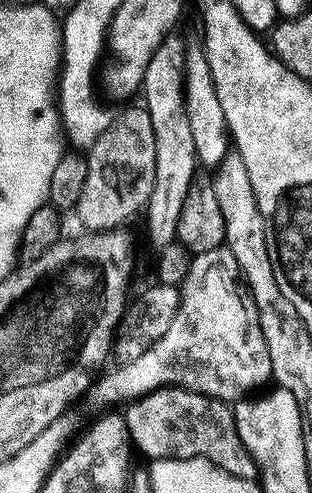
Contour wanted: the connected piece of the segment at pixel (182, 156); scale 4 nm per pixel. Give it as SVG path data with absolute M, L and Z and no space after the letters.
M171 31L160 42L159 46L149 59L149 65L145 67L145 75L141 86L141 97L145 102L145 108L149 111L149 119L153 119L153 135L155 136L155 150L157 151L157 163L155 164L155 182L151 199L145 206L147 213L147 231L151 235L151 241L156 250L161 250L173 240L176 240L175 232L181 215L181 207L185 203L185 195L191 186L191 180L197 172L197 160L194 149L192 128L189 127L189 119L186 113L186 99L184 97L184 69L189 60L187 45Z

